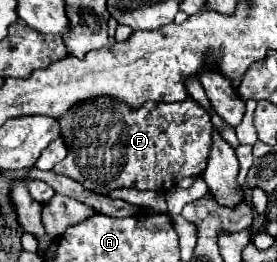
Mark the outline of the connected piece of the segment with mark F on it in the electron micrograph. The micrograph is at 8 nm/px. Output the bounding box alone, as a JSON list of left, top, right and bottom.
[54,97,212,195]

